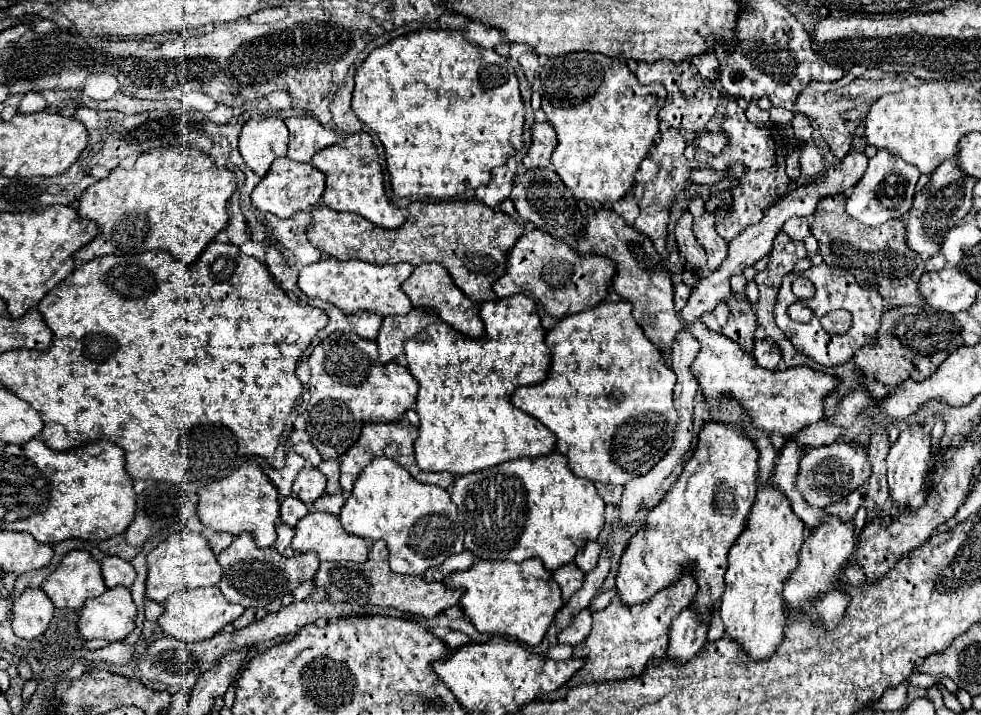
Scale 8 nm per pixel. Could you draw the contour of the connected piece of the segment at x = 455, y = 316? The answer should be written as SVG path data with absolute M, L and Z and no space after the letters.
M423 263L419 267L413 269L411 277L403 283L403 291L407 293L407 297L411 299L413 307L423 307L423 309L433 309L439 313L439 317L451 325L453 329L461 331L467 337L479 339L485 333L483 321L479 317L479 303L473 303L469 297L465 297L465 293L461 293L461 289L457 289L457 285L453 283L453 279L449 277L447 269L439 263Z

